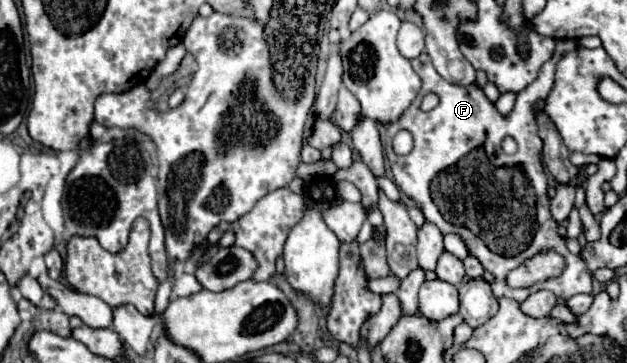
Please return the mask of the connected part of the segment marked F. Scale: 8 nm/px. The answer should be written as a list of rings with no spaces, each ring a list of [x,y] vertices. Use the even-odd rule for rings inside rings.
[[[557,40],[557,50],[553,54],[553,58],[549,62],[545,62],[539,70],[539,78],[529,84],[525,90],[521,90],[517,94],[517,100],[515,100],[515,106],[513,110],[503,116],[497,112],[495,104],[483,94],[483,90],[479,88],[479,84],[471,84],[471,86],[455,86],[451,82],[447,82],[445,78],[441,78],[437,74],[437,70],[433,68],[433,62],[431,58],[423,52],[421,56],[413,58],[411,64],[413,64],[413,70],[423,78],[423,86],[415,98],[415,102],[409,106],[409,110],[395,122],[395,124],[389,124],[387,126],[387,136],[385,136],[385,154],[389,158],[389,164],[391,164],[391,170],[393,170],[393,178],[395,178],[395,184],[399,190],[403,190],[411,200],[419,202],[419,208],[421,212],[425,214],[425,220],[435,224],[441,234],[457,234],[461,236],[461,240],[465,242],[467,250],[471,256],[475,256],[481,266],[485,270],[489,270],[495,280],[491,282],[491,290],[497,298],[501,296],[507,296],[507,298],[513,298],[517,302],[523,302],[527,300],[529,294],[537,292],[537,290],[551,290],[557,298],[561,300],[569,300],[571,296],[575,294],[589,294],[591,292],[591,272],[587,270],[585,262],[581,256],[575,256],[567,250],[565,246],[565,240],[563,236],[559,234],[557,230],[557,222],[551,218],[551,212],[549,212],[549,196],[547,196],[547,176],[545,176],[545,168],[543,168],[543,162],[541,162],[541,138],[537,134],[537,122],[535,122],[535,102],[539,98],[547,98],[551,86],[553,86],[553,74],[555,74],[555,64],[557,60],[569,52],[569,50],[575,50],[577,44],[575,40]],[[427,92],[435,92],[439,94],[441,102],[429,110],[429,112],[423,112],[419,106],[421,106],[421,100]],[[399,130],[409,130],[411,136],[413,136],[413,150],[407,154],[407,156],[399,156],[395,154],[393,146],[391,146],[391,140],[393,136],[399,132]],[[469,136],[477,136],[477,146],[483,146],[487,150],[487,156],[491,160],[493,166],[523,166],[523,170],[527,170],[527,178],[531,178],[531,186],[535,186],[535,196],[539,198],[539,206],[537,206],[537,232],[535,232],[535,242],[531,242],[531,246],[527,246],[527,250],[523,250],[523,254],[517,254],[515,258],[503,258],[501,254],[495,254],[491,252],[483,240],[479,240],[471,230],[459,230],[459,226],[451,226],[437,210],[437,206],[433,204],[431,200],[431,194],[429,194],[429,182],[431,178],[435,178],[437,172],[446,170],[448,167],[456,164],[460,158],[463,158],[467,152],[469,152]],[[505,136],[513,136],[515,142],[517,142],[517,152],[515,154],[505,154],[501,150],[501,142]],[[543,248],[553,248],[557,250],[559,254],[565,256],[565,272],[559,276],[559,278],[553,278],[553,280],[547,280],[543,286],[533,286],[529,288],[529,292],[519,292],[515,288],[509,288],[505,284],[505,276],[509,270],[517,268],[523,260],[535,256],[537,252],[541,252]]]

